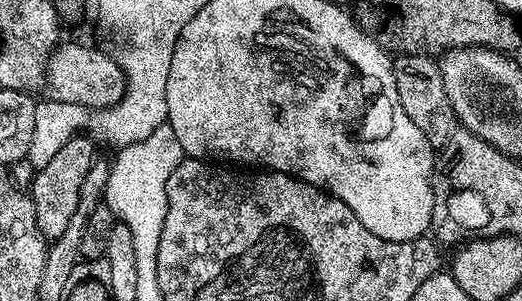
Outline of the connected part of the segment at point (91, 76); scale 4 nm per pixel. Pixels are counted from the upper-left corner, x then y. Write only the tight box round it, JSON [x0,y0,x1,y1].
[44,43,126,109]

